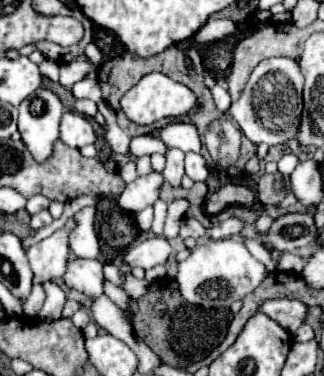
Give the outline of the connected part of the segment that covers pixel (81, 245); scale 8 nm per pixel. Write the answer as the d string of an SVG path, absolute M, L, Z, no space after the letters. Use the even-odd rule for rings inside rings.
M85 207L81 209L75 219L79 221L79 225L73 229L71 233L71 251L75 257L81 259L97 259L100 254L99 237L95 229L93 229L93 221L95 221L96 207Z

